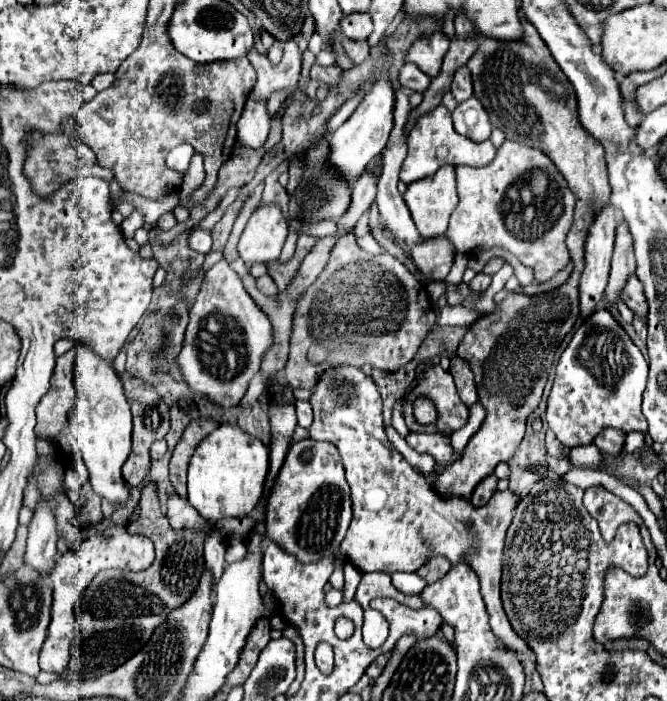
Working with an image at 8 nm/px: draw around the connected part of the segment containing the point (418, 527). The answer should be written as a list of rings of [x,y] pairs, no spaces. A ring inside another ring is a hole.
[[[356,366],[326,368],[324,376],[312,390],[310,404],[314,422],[310,426],[312,440],[332,442],[344,460],[346,480],[352,488],[352,522],[340,544],[340,550],[360,572],[416,572],[426,558],[448,556],[452,564],[464,562],[478,574],[482,598],[490,614],[494,634],[512,650],[534,656],[524,640],[512,630],[500,600],[502,548],[504,536],[512,522],[514,508],[522,500],[520,492],[510,488],[496,492],[482,508],[474,508],[468,500],[450,496],[444,498],[434,492],[430,480],[418,474],[404,456],[388,442],[382,422],[382,400],[372,376],[366,376]],[[370,486],[386,490],[386,506],[378,512],[366,508],[364,492]]]

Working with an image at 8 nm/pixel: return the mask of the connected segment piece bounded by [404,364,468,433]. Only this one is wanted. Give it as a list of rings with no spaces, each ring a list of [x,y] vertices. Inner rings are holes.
[[[436,364],[436,366],[426,366],[422,378],[406,394],[404,418],[410,431],[432,433],[432,424],[422,426],[413,416],[414,400],[422,394],[428,394],[438,408],[438,418],[433,424],[433,432],[452,433],[466,424],[468,406],[458,398],[452,374],[444,370],[440,364]]]

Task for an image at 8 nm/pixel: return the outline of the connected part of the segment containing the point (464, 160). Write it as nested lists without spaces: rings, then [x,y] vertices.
[[[438,104],[434,110],[420,114],[416,118],[416,124],[410,130],[410,138],[408,138],[408,156],[402,164],[400,170],[400,180],[404,184],[416,182],[420,178],[432,176],[438,168],[442,168],[444,164],[450,166],[458,166],[458,164],[468,164],[468,166],[486,166],[494,160],[496,156],[496,148],[492,146],[490,140],[474,144],[472,140],[466,140],[464,136],[460,136],[454,126],[452,126],[452,114]]]

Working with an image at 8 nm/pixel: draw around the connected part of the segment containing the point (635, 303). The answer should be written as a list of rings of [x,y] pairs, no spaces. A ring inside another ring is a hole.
[[[632,274],[632,276],[628,278],[628,284],[624,286],[624,292],[622,292],[622,302],[624,302],[628,308],[632,308],[632,312],[634,312],[636,316],[646,318],[648,304],[646,304],[646,300],[644,300],[644,286],[642,286],[642,282],[638,280],[636,274]]]

